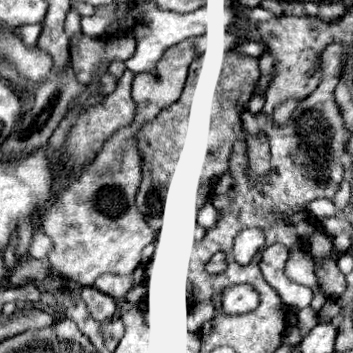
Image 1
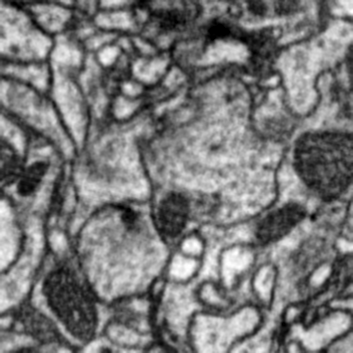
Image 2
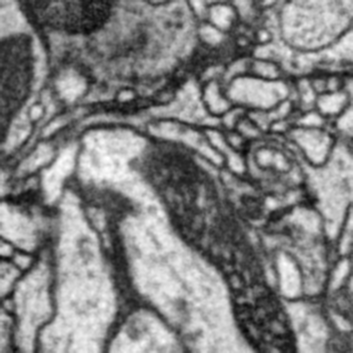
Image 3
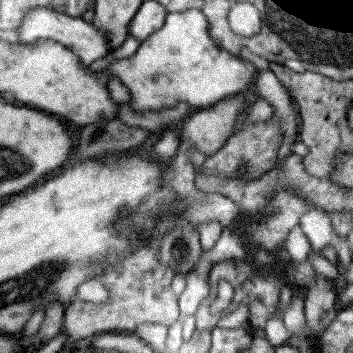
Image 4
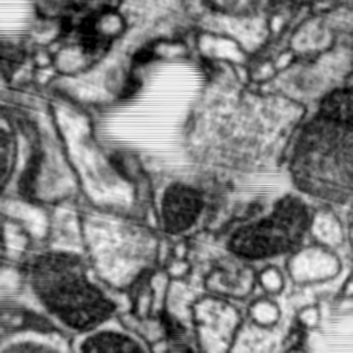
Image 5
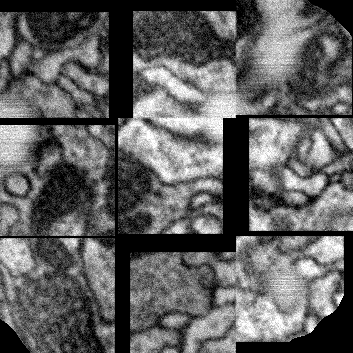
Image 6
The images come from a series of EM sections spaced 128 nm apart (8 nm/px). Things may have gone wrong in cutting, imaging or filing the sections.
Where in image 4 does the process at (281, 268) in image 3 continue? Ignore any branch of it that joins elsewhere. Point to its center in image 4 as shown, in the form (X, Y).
(92, 290)

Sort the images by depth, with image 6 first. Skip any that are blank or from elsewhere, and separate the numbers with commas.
6, 5, 2, 1, 4, 3

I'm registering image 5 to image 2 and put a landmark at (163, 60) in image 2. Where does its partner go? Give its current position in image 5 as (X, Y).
(160, 48)

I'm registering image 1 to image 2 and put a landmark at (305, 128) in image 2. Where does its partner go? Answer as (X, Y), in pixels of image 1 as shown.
(304, 99)

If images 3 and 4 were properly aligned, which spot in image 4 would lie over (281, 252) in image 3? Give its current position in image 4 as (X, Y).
(131, 291)

